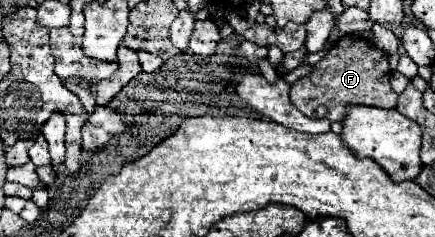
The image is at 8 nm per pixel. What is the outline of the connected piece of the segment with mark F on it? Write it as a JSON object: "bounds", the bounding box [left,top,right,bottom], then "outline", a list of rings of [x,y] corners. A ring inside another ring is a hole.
{"bounds":[291,38,397,122],"outline":[[[341,38],[329,54],[315,64],[313,72],[299,78],[291,86],[291,102],[311,118],[329,118],[331,122],[341,122],[347,116],[349,106],[377,106],[395,108],[397,94],[389,86],[389,56],[381,52],[375,44],[363,38]]]}

